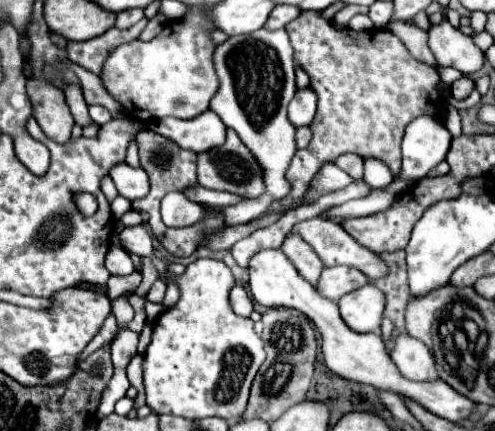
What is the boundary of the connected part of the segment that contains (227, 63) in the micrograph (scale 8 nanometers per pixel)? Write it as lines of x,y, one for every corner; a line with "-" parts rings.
263,27
249,33
247,37
229,37
225,43
217,45
213,61
221,87
211,99
211,109
223,119
225,127
231,127
257,157
263,167
263,179
267,187
267,193
257,199
247,199
245,203
215,209
215,213
221,215
227,225
241,225
251,221
251,217
263,214
271,201
281,199
291,191
285,171
297,153
295,127
291,127
291,121
287,119
287,105
297,91
293,49
285,29
271,31

